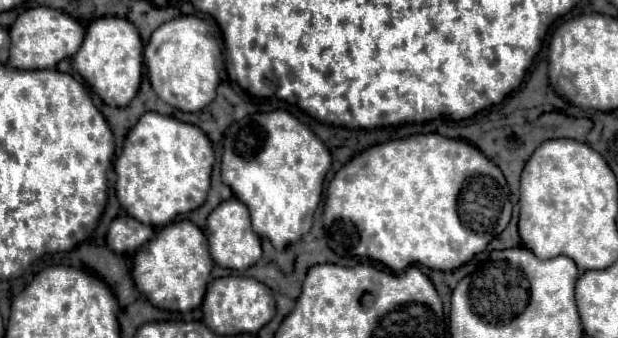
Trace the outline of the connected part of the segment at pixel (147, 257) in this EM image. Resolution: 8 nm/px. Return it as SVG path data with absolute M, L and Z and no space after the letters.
M189 219L161 227L151 241L147 241L133 261L135 287L159 309L187 313L201 305L205 295L205 281L211 275L213 259L203 231Z

